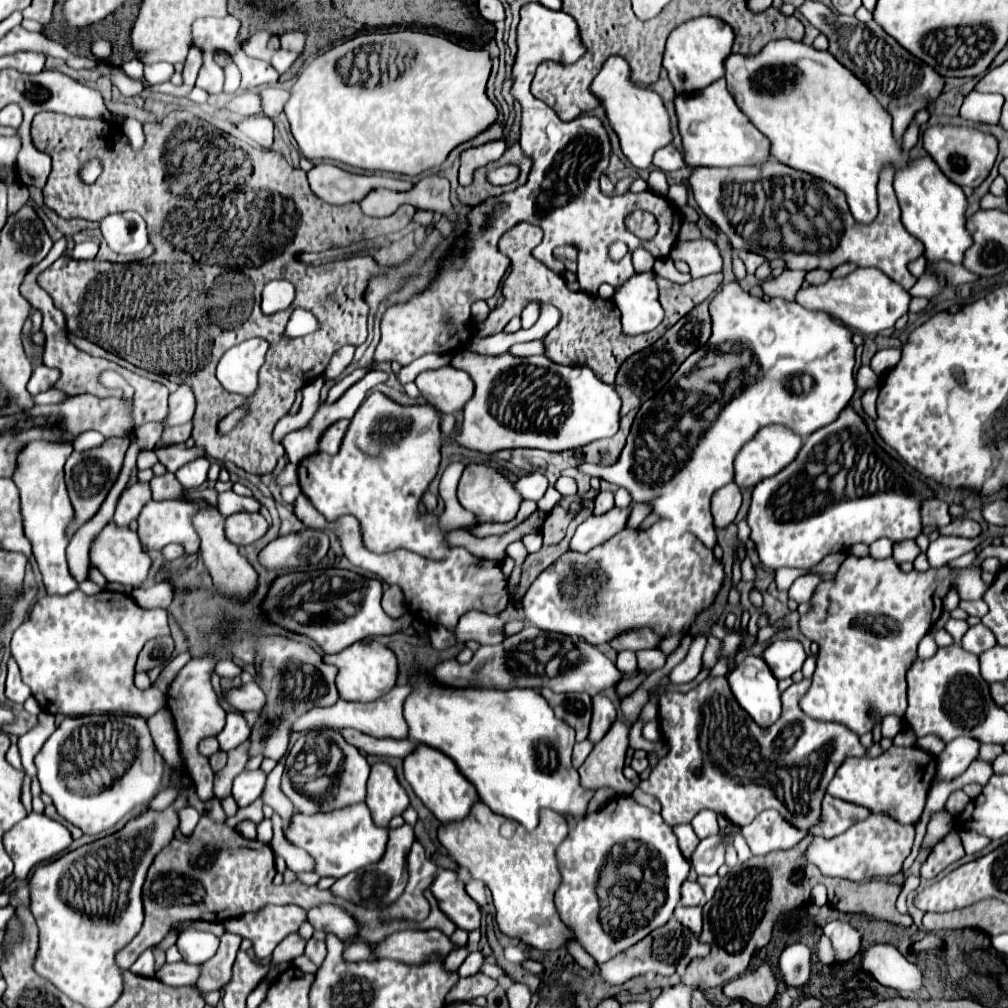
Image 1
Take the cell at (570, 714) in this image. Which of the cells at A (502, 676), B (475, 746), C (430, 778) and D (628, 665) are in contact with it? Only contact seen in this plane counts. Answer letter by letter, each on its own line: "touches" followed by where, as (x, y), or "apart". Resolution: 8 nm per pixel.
A: touches (563, 692)
B: touches (557, 716)
C: apart
D: apart

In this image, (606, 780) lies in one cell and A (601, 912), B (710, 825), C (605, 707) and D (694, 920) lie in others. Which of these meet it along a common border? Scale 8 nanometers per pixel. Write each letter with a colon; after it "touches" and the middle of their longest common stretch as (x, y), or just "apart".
A: touches (623, 794)
B: apart
C: touches (606, 733)
D: apart

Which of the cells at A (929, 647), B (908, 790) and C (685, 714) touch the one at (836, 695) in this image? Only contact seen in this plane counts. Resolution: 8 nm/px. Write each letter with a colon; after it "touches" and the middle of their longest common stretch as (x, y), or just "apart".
A: touches (920, 641)
B: apart
C: touches (823, 720)

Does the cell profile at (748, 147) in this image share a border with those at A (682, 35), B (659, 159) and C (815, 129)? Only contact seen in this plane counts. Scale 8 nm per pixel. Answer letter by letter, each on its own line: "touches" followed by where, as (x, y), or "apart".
A: touches (701, 88)
B: touches (683, 157)
C: touches (748, 118)

